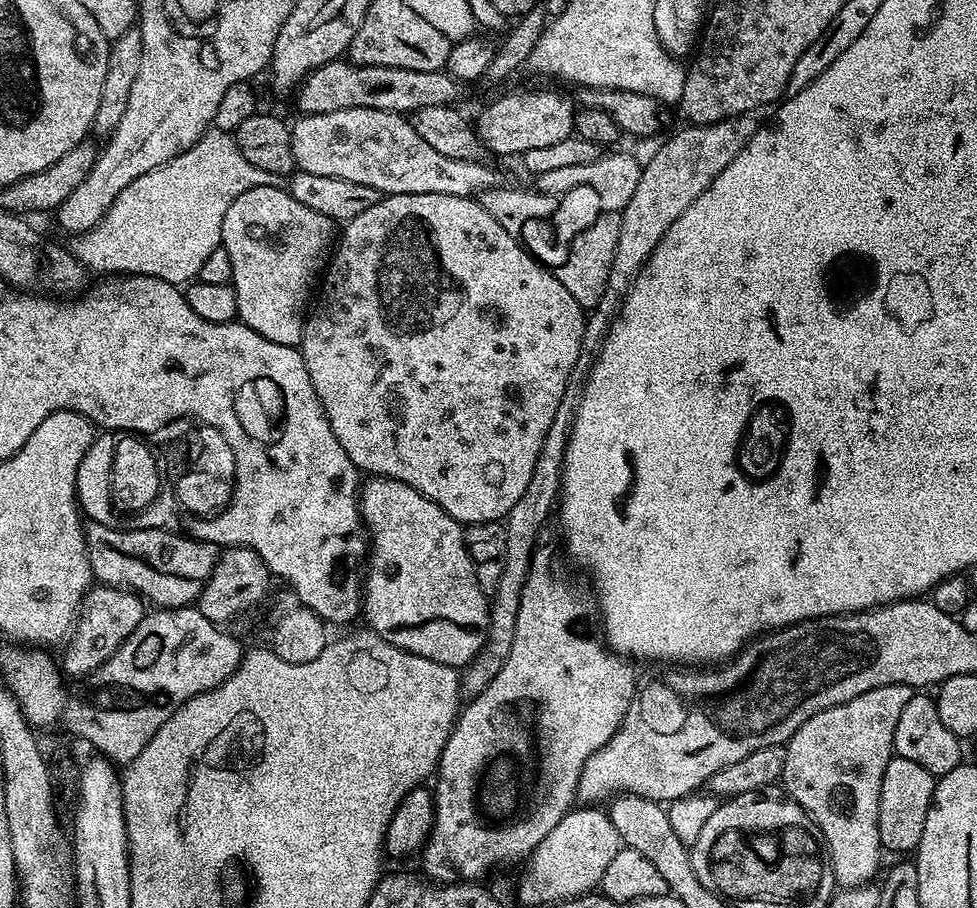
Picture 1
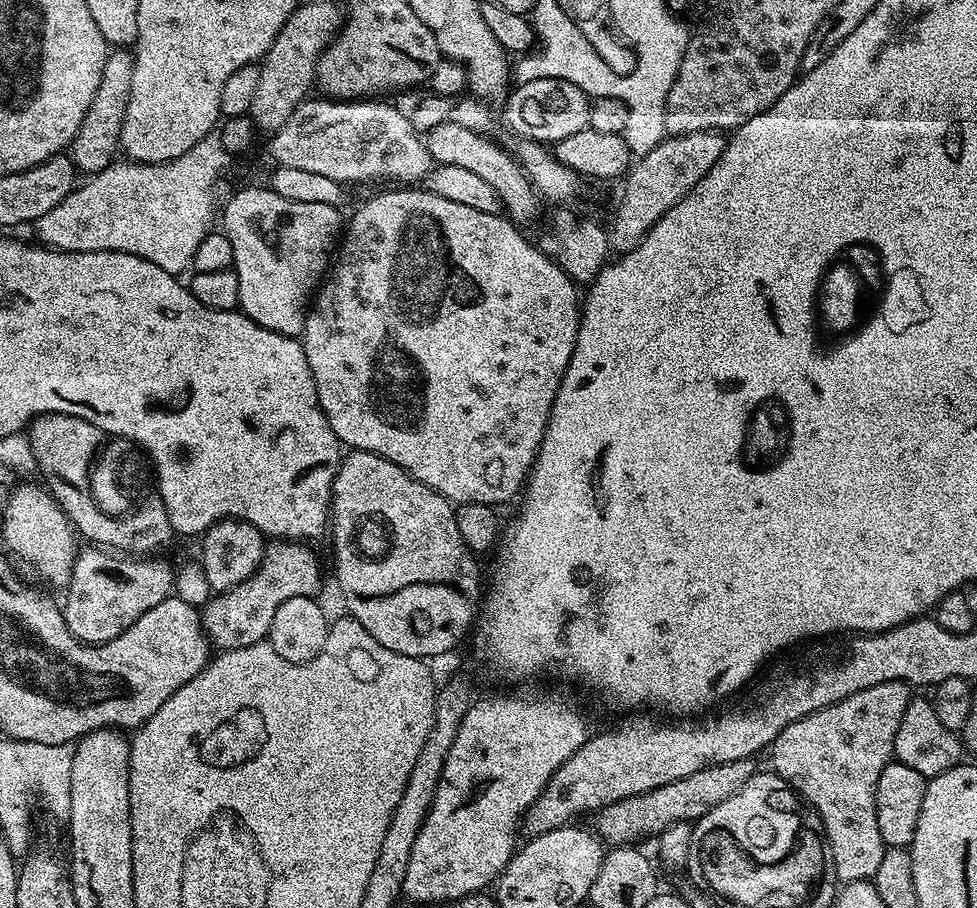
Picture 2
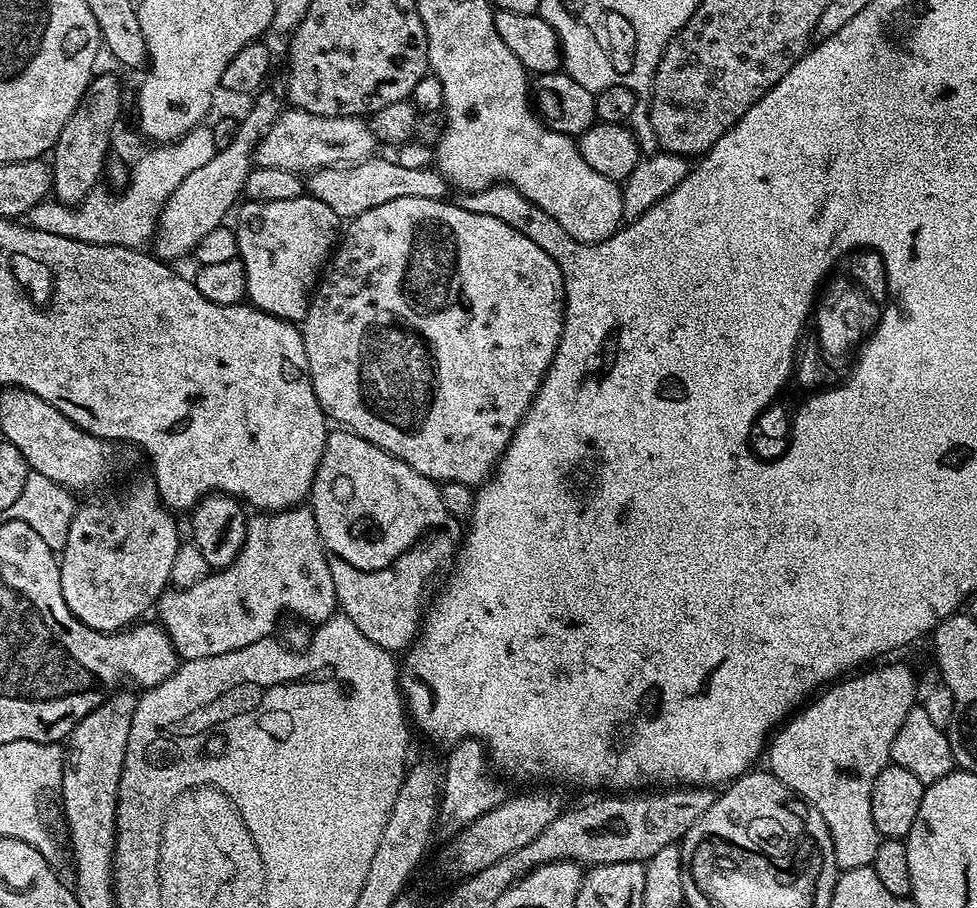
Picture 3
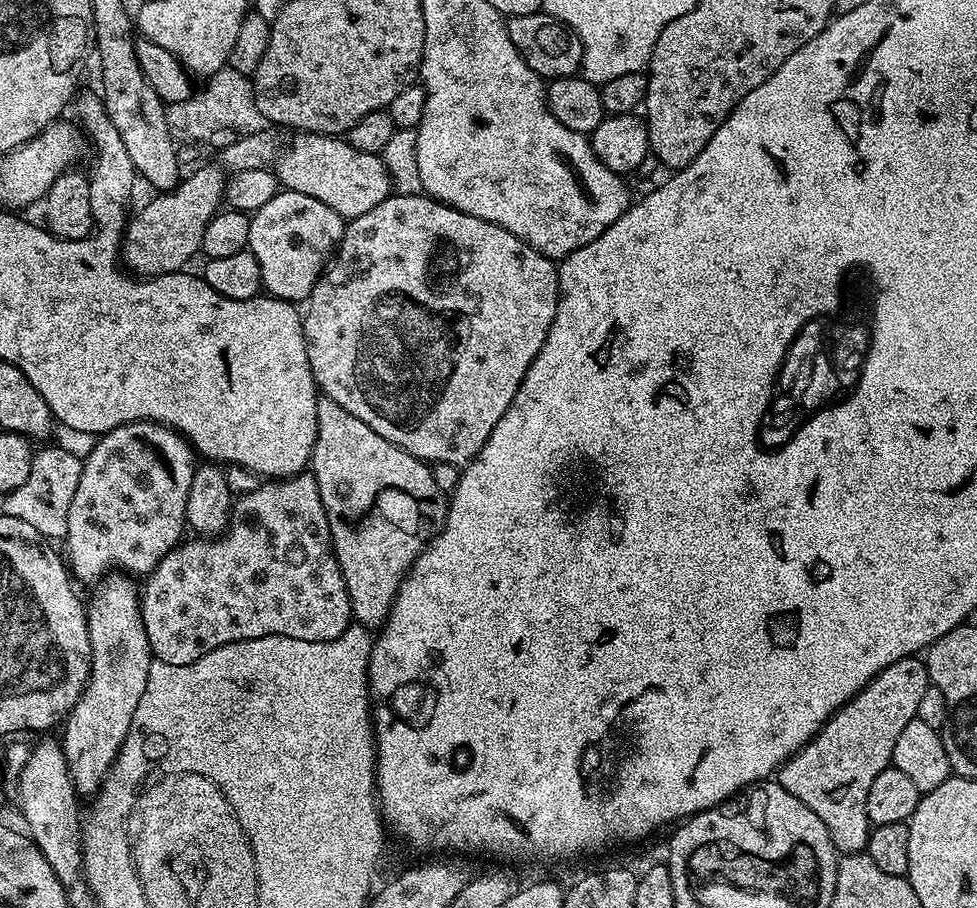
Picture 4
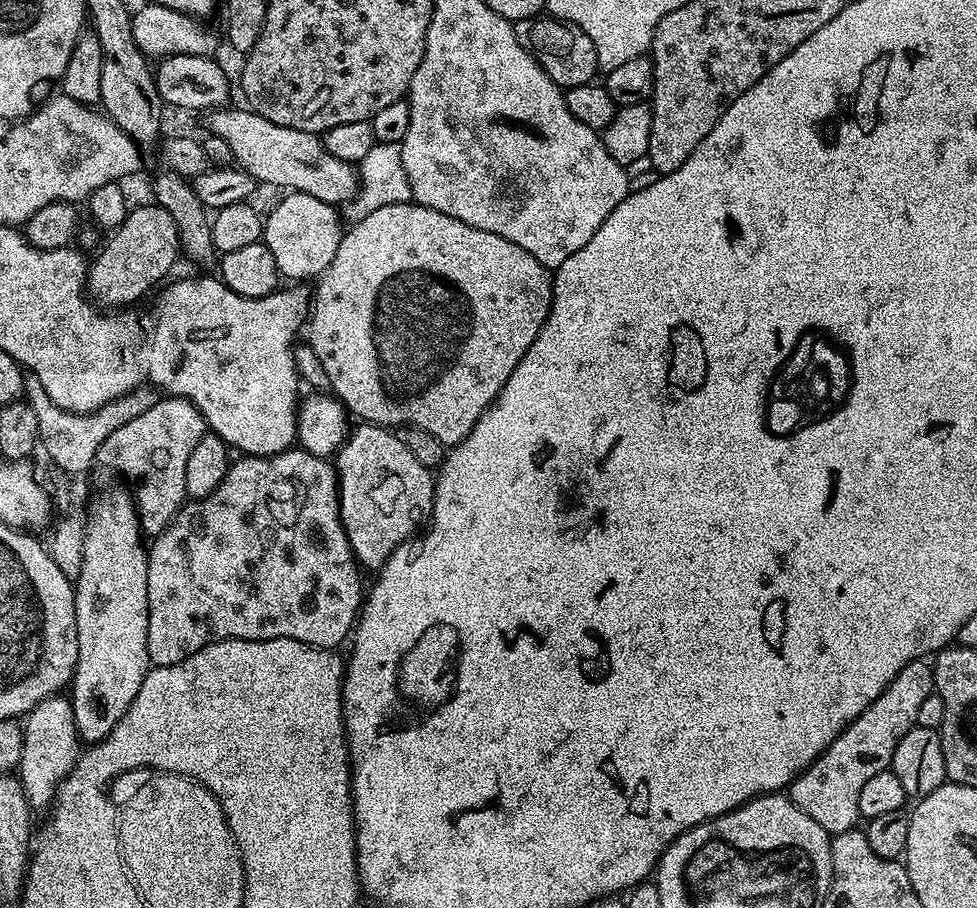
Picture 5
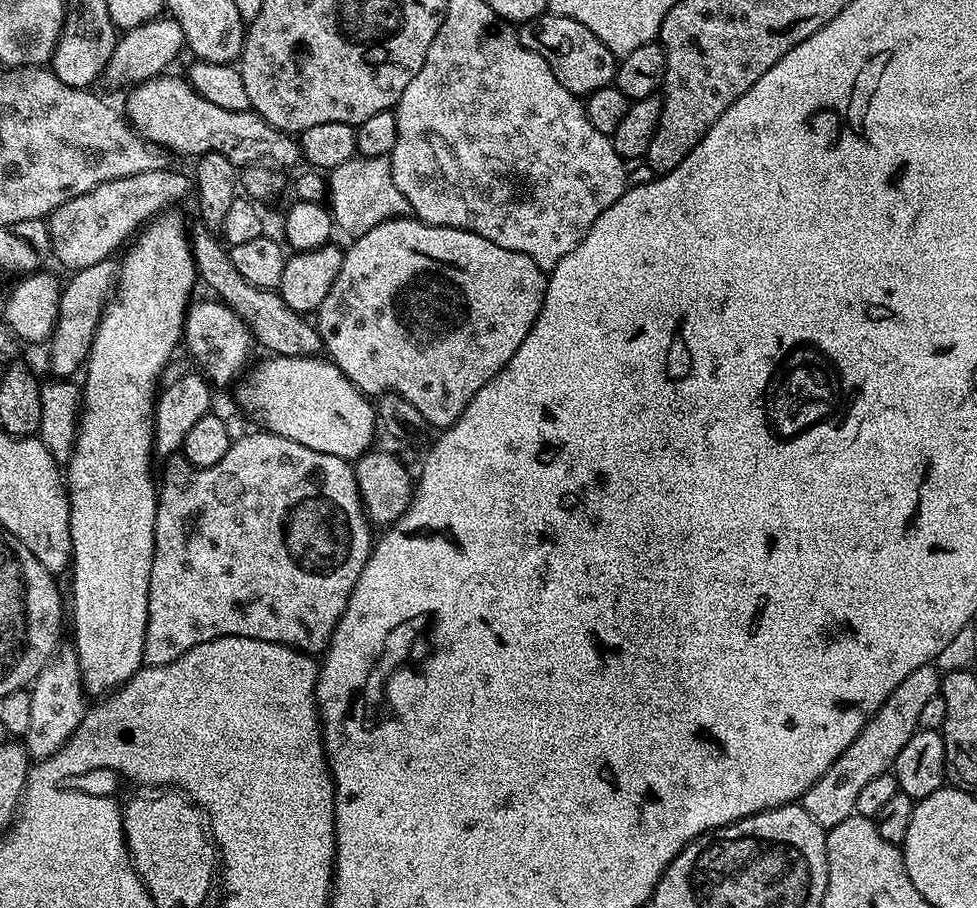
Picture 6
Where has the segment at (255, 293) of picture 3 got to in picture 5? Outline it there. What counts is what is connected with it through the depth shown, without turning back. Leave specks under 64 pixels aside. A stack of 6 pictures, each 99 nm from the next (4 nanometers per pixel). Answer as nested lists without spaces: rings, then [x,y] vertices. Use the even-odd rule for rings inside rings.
[[[289,191],[285,200],[280,200],[272,208],[272,213],[263,217],[264,234],[262,242],[274,254],[274,262],[278,262],[278,270],[281,277],[288,282],[308,282],[313,278],[318,278],[334,262],[334,254],[338,254],[338,242],[342,235],[342,216],[333,205],[326,202],[318,202],[310,194]]]

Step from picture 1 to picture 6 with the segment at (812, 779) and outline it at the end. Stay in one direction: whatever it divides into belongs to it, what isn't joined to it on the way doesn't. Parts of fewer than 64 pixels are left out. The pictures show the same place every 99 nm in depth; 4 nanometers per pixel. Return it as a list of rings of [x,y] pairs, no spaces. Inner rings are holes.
[[[918,666],[918,670],[907,676],[902,686],[895,688],[884,705],[868,719],[858,738],[854,738],[854,742],[850,742],[850,746],[838,754],[834,766],[830,766],[830,770],[826,770],[826,774],[822,774],[822,778],[818,778],[818,782],[806,790],[802,803],[806,814],[810,814],[818,826],[827,830],[838,826],[838,822],[846,822],[846,818],[855,813],[858,794],[862,789],[873,778],[878,778],[878,774],[893,771],[898,754],[902,754],[902,746],[906,746],[906,742],[910,742],[920,728],[918,718],[926,702],[938,695],[941,679],[942,672],[936,666]]]

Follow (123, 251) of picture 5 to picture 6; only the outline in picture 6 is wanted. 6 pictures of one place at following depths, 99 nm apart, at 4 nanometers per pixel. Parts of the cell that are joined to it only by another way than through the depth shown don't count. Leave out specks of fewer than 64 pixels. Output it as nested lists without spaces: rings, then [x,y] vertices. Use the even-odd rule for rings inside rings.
[[[109,258],[102,262],[94,262],[94,266],[75,269],[72,276],[60,289],[58,302],[58,318],[47,341],[48,368],[56,378],[72,378],[87,365],[90,346],[94,342],[94,334],[98,330],[100,315],[104,313],[104,305],[109,303],[116,287],[118,264]]]

